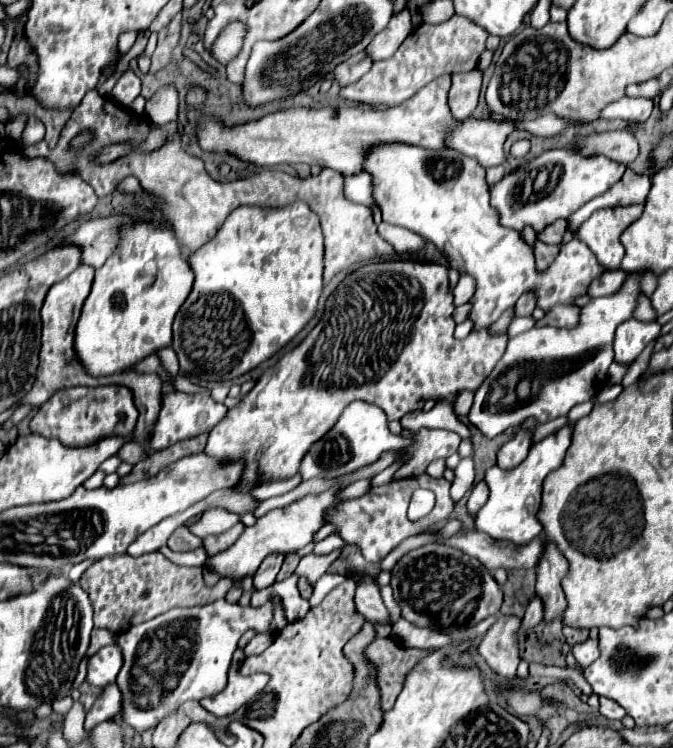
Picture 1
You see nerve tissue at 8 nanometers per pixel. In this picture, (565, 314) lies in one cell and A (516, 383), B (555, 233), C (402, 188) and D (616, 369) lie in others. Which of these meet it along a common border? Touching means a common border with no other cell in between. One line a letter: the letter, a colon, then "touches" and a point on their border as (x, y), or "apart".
A: touches (569, 328)
B: apart
C: touches (558, 305)
D: apart

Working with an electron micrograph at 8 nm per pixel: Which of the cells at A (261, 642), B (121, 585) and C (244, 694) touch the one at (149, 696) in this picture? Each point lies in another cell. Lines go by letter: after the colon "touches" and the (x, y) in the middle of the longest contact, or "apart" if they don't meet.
A: touches (264, 633)
B: touches (169, 610)
C: touches (227, 679)

